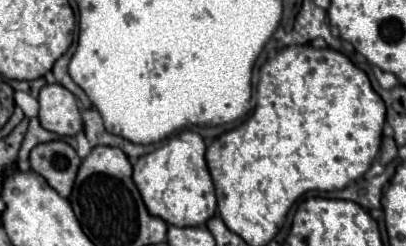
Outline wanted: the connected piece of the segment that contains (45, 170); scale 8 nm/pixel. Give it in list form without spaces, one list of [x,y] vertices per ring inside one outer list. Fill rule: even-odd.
[[[65,141],[41,143],[31,151],[31,169],[39,173],[61,197],[69,197],[79,169],[79,155]]]

